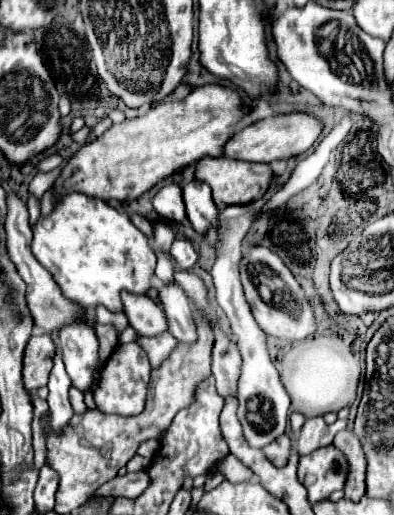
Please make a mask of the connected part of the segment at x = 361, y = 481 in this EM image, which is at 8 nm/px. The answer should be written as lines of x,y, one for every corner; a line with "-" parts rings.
343,429
337,433
333,440
333,445
338,450
343,451
349,459
349,477
347,477
347,485
351,487
361,487
361,497
367,493
365,487
365,471
367,471
367,463
365,463
365,453
361,449
361,441
357,439
357,435
353,435
351,429

